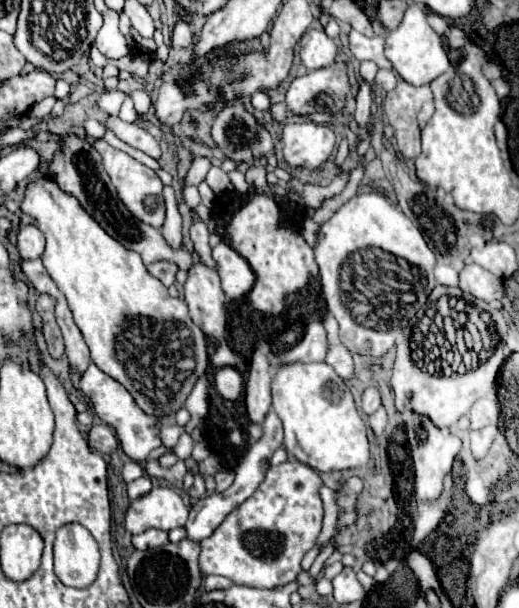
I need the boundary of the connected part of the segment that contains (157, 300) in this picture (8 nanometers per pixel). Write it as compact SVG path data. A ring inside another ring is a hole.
M41 177L29 183L25 191L25 201L21 203L21 211L35 217L39 229L47 237L47 247L41 257L43 265L61 289L61 293L67 297L75 323L85 337L87 347L91 349L91 361L101 371L119 381L133 395L135 403L149 415L149 399L145 399L145 395L141 395L133 387L133 383L129 383L125 367L121 367L121 363L113 359L117 331L121 323L125 323L125 319L137 319L137 315L149 315L149 319L177 319L177 323L193 327L185 301L171 297L167 293L167 287L145 269L141 257L109 237L83 211L77 199L63 193L53 179Z

